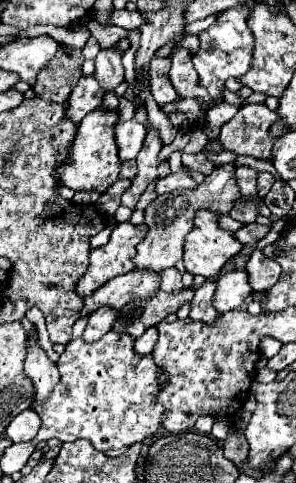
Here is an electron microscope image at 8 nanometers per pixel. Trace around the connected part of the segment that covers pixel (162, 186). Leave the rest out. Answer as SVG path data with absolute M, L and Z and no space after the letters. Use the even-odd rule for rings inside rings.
M169 174L169 176L157 180L155 192L167 194L167 192L173 192L173 190L179 190L179 188L191 188L193 190L195 186L197 186L197 182L189 174Z

